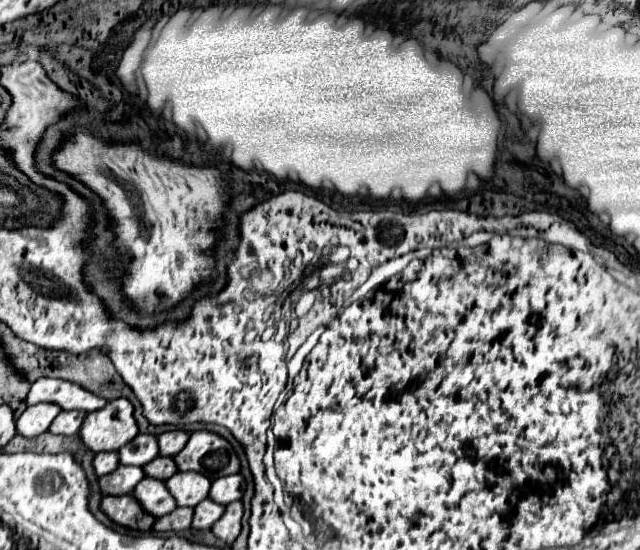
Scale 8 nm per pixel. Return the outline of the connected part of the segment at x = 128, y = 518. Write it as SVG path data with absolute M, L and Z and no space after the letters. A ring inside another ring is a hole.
M109 495L101 501L101 509L119 525L131 527L131 529L139 529L139 531L151 531L155 525L155 517L149 515L141 503L131 495Z

